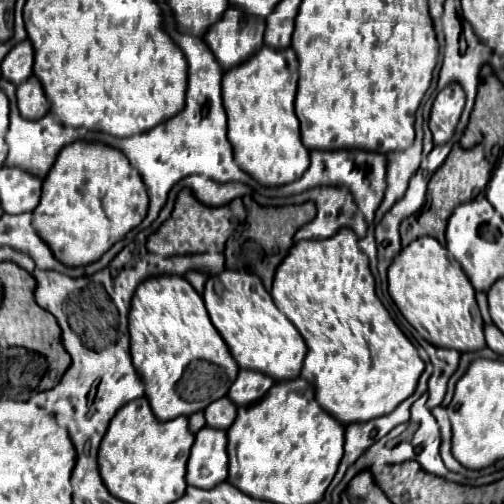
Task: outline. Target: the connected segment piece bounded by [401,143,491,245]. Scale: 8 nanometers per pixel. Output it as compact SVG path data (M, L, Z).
M455 143L447 161L433 173L433 177L429 181L429 189L427 189L427 207L429 209L421 209L419 213L415 213L407 221L403 221L401 243L409 245L411 241L415 241L421 235L429 235L429 237L435 237L439 243L445 243L445 227L447 227L451 213L461 203L475 199L485 189L489 175L491 175L491 165L485 159L485 149L481 145L463 149L459 143Z

